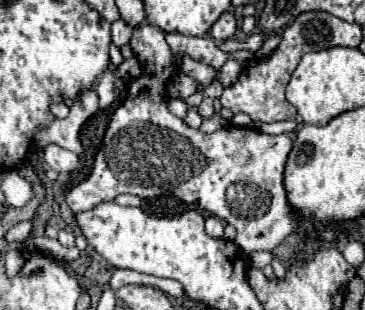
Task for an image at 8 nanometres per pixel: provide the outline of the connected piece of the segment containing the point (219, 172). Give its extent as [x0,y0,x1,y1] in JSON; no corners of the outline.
[65,23,301,255]

